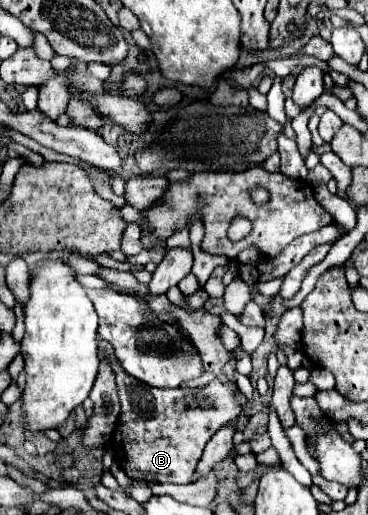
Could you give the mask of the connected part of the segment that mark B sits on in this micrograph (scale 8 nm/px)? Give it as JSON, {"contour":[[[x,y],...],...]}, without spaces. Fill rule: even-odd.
{"contour":[[[101,340],[99,350],[105,354],[115,372],[121,400],[121,414],[115,432],[115,454],[119,466],[133,480],[189,484],[197,470],[197,462],[201,460],[205,442],[209,442],[209,438],[231,418],[239,416],[241,410],[235,404],[235,394],[240,392],[238,386],[221,384],[217,380],[203,388],[169,390],[145,386],[145,382],[137,382],[131,374],[125,374],[125,370],[121,370],[121,364],[117,364],[109,342]],[[187,394],[193,394],[195,398],[191,402],[185,402]],[[203,402],[209,402],[211,406],[203,408]]]}

